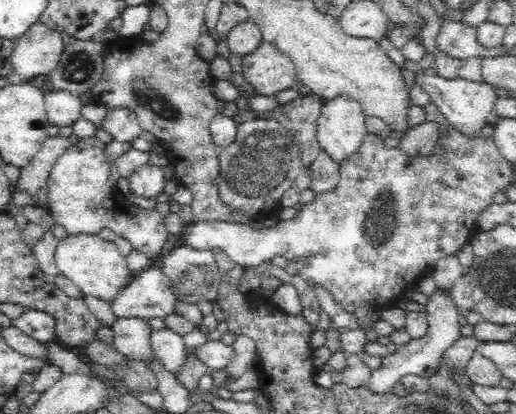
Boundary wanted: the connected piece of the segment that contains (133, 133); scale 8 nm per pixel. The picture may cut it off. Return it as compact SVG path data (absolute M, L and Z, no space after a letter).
M123 108L108 110L101 127L121 143L133 143L137 137L144 135L136 115Z

